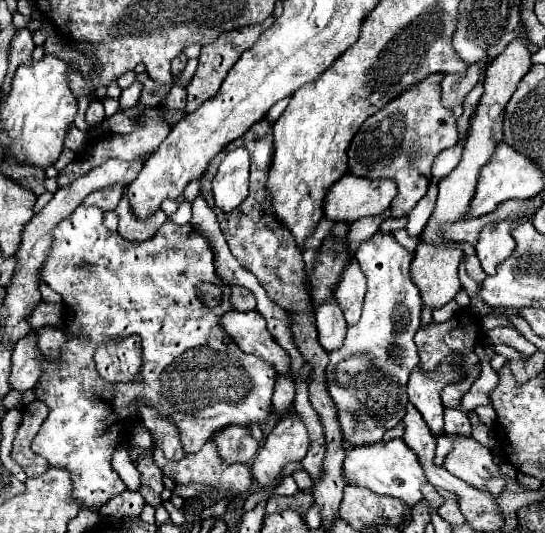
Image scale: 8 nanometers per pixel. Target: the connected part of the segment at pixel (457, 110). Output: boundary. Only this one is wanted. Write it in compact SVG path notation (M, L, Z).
M469 65L467 67L467 73L463 77L455 77L455 75L445 75L443 83L441 83L441 89L443 89L443 95L441 95L441 101L443 101L443 107L451 109L453 117L459 119L463 115L463 101L465 101L465 95L473 89L473 85L477 83L479 79L479 67L477 65Z

